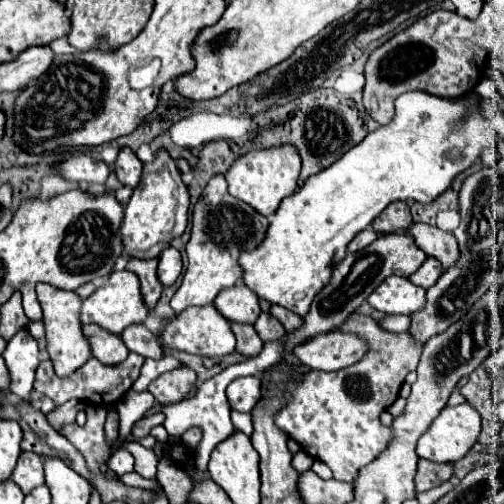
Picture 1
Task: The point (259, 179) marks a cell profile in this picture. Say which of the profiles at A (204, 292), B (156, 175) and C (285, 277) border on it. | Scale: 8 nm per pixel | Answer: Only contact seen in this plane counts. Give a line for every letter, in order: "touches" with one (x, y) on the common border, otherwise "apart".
A: touches (242, 200)
B: apart
C: touches (282, 200)

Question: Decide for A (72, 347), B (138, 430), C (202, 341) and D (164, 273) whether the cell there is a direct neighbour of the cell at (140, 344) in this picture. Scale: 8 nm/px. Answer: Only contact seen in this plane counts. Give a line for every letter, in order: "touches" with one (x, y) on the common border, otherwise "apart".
A: apart
B: apart
C: touches (159, 342)
D: apart

